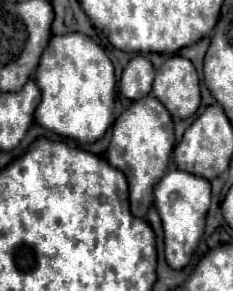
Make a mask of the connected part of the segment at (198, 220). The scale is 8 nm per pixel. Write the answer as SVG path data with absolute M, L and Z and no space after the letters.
M169 171L161 177L155 187L155 207L163 221L165 231L165 259L173 269L183 269L193 251L197 249L203 231L205 231L205 215L211 203L211 183L197 175L189 175L187 171Z

